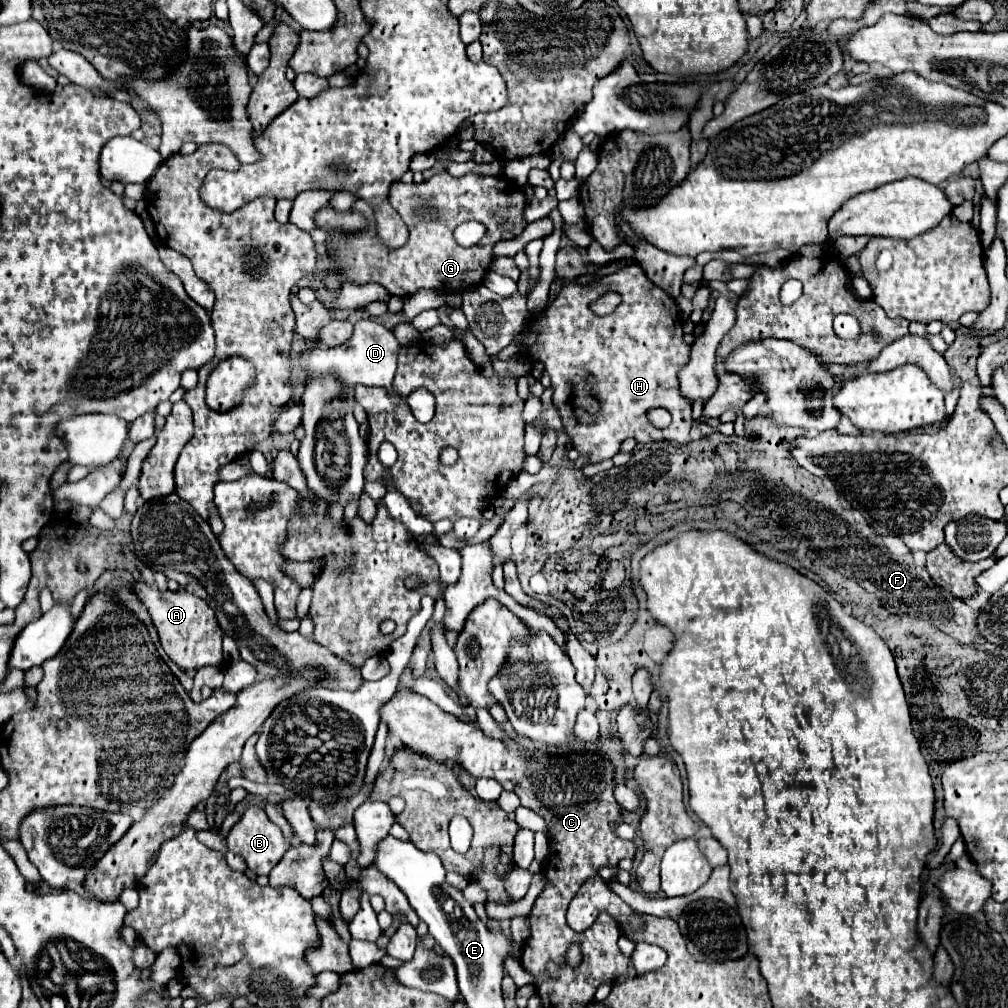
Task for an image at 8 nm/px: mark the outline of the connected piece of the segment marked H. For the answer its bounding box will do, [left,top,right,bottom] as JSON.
[516,264,692,464]

